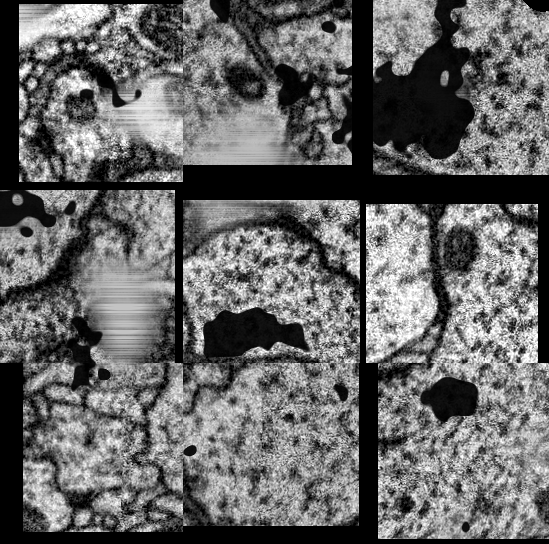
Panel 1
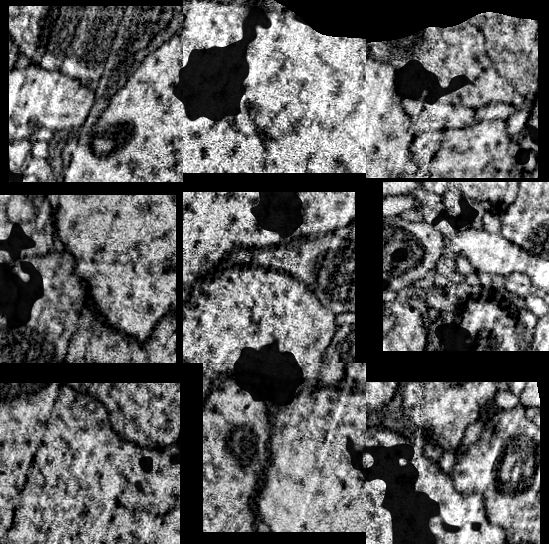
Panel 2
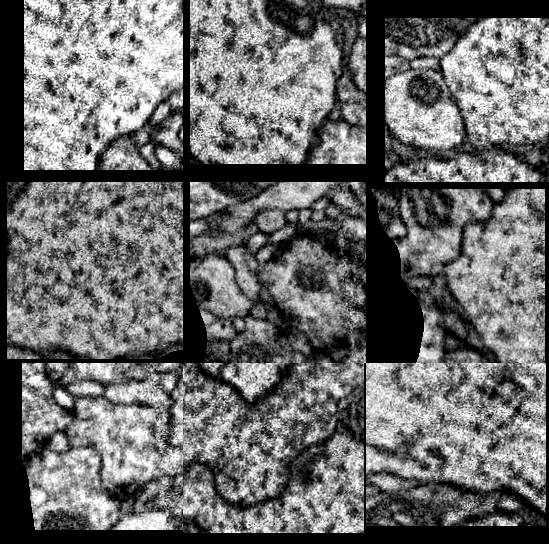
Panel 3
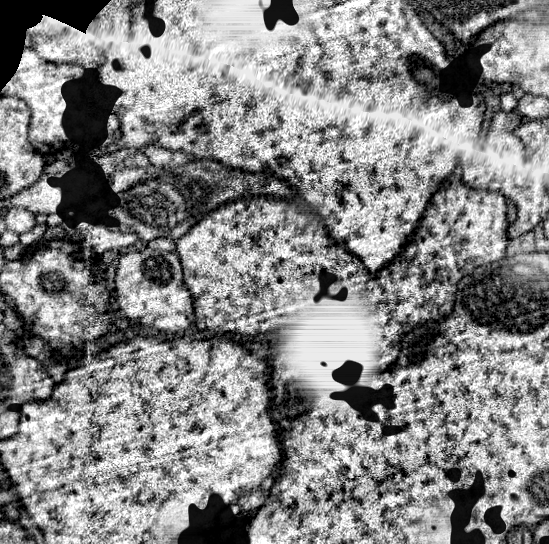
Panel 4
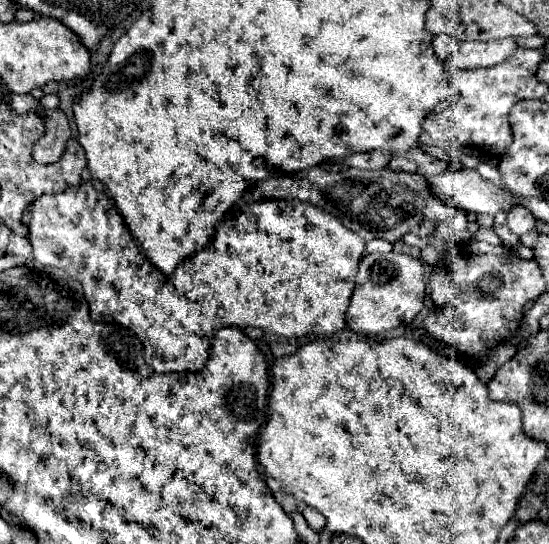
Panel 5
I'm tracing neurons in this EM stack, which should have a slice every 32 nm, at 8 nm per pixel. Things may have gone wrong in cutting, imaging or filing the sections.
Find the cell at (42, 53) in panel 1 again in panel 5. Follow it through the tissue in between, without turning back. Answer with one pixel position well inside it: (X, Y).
(521, 221)

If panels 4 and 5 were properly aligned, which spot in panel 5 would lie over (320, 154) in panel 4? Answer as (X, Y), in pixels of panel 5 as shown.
(221, 156)

